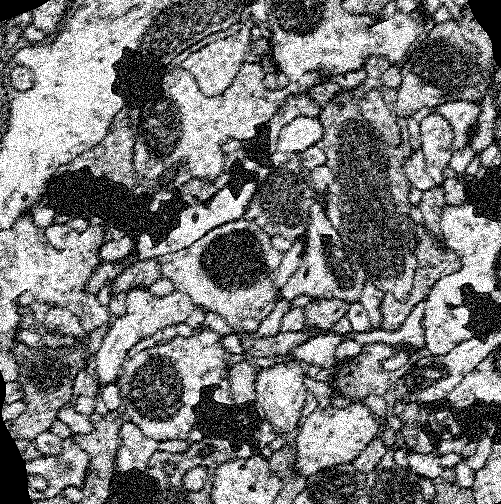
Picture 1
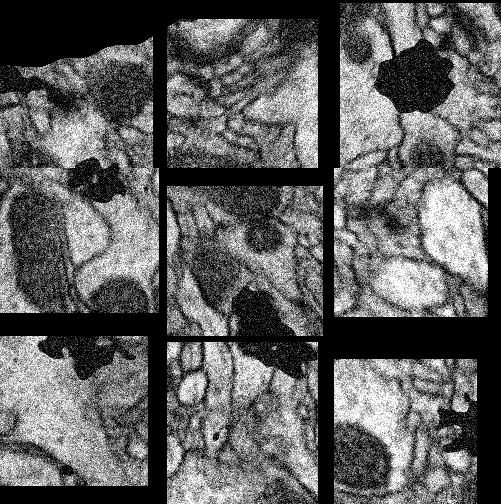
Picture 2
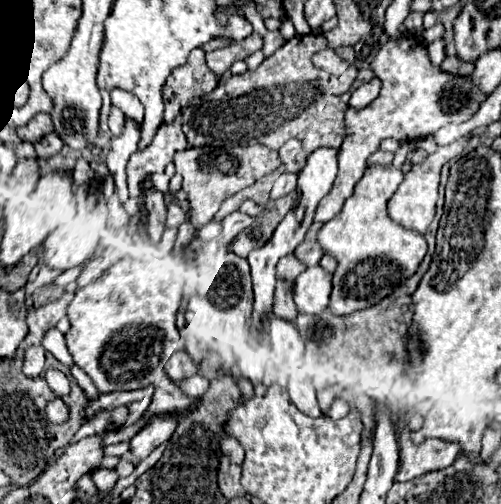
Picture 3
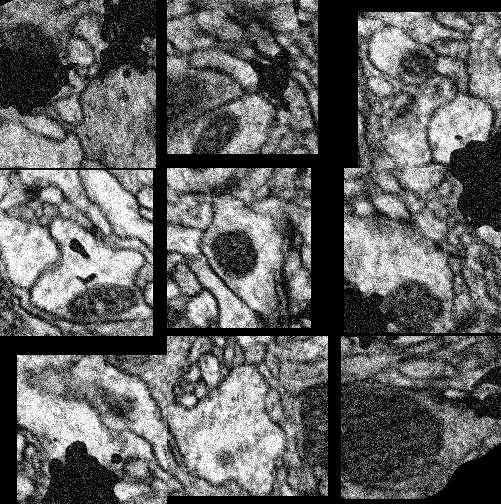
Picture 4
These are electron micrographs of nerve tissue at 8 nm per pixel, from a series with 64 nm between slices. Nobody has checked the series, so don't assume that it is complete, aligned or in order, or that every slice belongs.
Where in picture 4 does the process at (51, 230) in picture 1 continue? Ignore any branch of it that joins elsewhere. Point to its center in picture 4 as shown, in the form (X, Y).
(209, 364)

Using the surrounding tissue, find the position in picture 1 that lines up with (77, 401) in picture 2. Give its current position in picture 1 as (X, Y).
(65, 137)

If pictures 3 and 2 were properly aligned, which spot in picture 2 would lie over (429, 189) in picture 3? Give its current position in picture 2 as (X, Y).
(69, 223)

